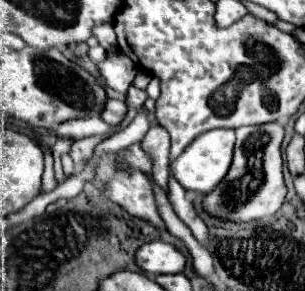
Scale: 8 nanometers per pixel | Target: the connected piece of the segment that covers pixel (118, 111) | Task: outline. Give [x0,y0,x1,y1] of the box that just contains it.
[101,100,127,126]

